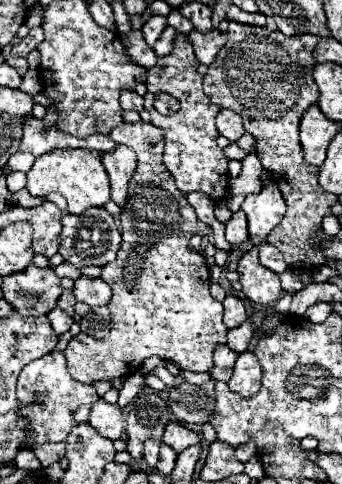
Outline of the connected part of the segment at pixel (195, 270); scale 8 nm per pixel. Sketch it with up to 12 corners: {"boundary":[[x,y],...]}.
{"boundary":[[163,132],[109,134],[137,154],[121,212],[107,338],[65,348],[73,380],[149,356],[209,372],[227,344],[195,210]]}

